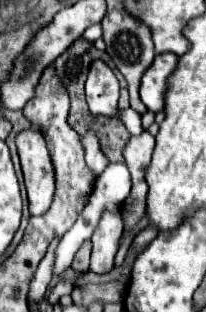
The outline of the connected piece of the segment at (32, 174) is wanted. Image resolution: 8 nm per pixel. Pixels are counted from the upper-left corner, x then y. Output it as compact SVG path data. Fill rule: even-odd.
M28 128L16 136L20 164L24 172L30 214L40 216L50 208L55 191L55 173L40 130Z

